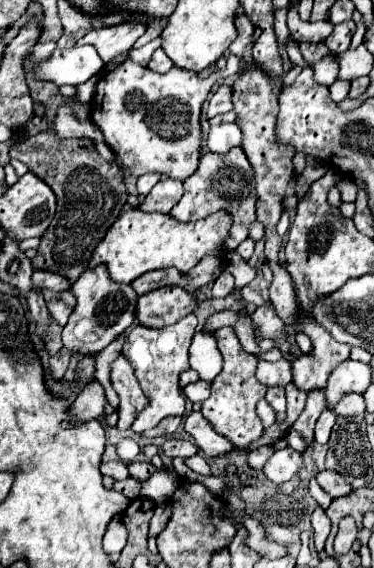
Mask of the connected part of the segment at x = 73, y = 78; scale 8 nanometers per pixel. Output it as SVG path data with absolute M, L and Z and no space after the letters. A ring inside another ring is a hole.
M70 47L54 49L54 53L34 65L34 77L38 81L50 81L58 87L62 85L82 85L96 73L100 73L104 61L98 57L94 47Z

